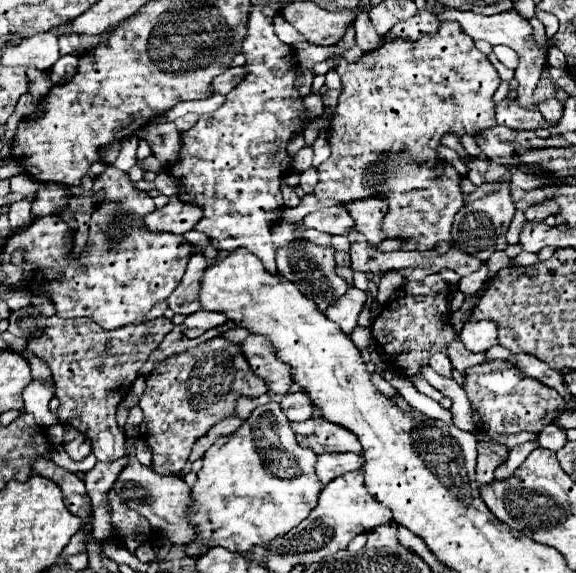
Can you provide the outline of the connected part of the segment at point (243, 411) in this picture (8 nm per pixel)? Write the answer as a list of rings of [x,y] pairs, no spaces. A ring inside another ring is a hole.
[[[266,393],[264,396],[260,396],[260,398],[254,398],[254,400],[244,400],[244,398],[240,398],[238,400],[238,406],[236,406],[236,414],[240,416],[240,418],[248,418],[250,416],[250,412],[256,408],[256,406],[262,406],[262,404],[266,404],[270,400],[270,394]]]

